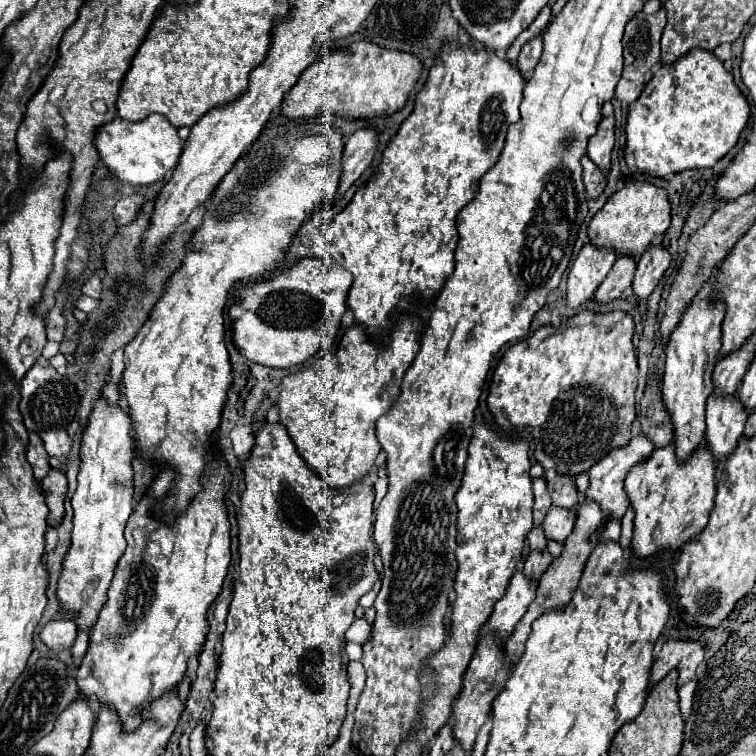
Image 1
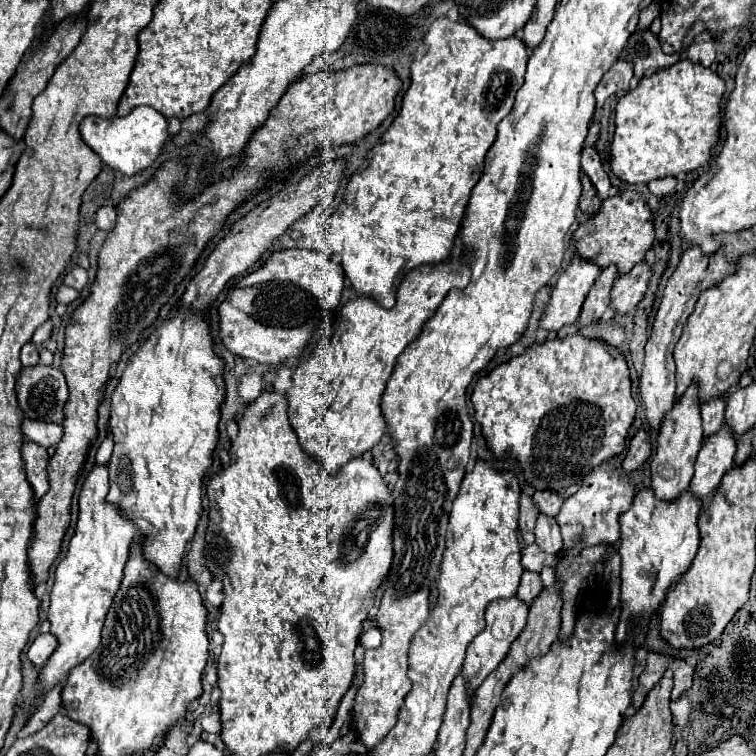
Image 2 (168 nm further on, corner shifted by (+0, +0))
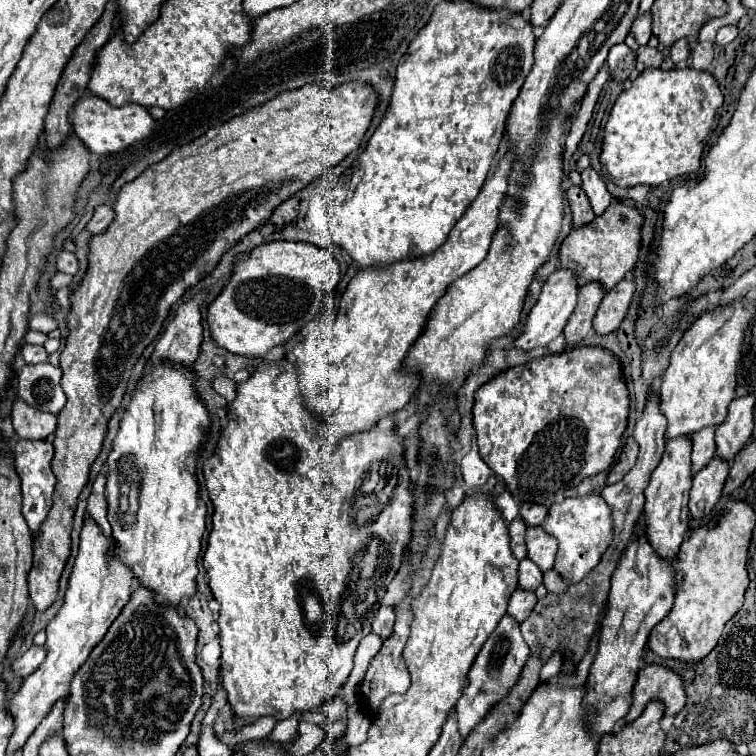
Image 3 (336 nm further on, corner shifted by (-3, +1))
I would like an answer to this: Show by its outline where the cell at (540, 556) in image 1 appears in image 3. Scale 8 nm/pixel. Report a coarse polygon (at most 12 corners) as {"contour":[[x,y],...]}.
{"contour":[[518,588],[508,602],[508,614],[524,622],[538,598]]}

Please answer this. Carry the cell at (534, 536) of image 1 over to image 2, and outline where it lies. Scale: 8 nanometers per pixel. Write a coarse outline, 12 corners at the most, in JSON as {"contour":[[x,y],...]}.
{"contour":[[537,545],[521,551],[521,565],[539,573],[543,567],[553,567],[559,555],[549,557]]}

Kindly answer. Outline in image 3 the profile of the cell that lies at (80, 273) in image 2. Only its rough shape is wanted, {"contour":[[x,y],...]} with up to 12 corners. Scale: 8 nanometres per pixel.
{"contour":[[60,252],[58,270],[78,272],[78,258],[72,252]]}

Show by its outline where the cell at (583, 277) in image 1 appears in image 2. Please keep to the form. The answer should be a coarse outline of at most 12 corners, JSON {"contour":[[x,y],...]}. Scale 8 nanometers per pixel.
{"contour":[[573,257],[553,285],[539,329],[573,325],[601,269]]}

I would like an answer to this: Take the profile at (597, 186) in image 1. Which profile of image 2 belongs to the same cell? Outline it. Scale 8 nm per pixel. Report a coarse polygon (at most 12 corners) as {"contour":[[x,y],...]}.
{"contour":[[581,175],[579,209],[587,215],[599,211],[601,199],[593,193],[589,177]]}

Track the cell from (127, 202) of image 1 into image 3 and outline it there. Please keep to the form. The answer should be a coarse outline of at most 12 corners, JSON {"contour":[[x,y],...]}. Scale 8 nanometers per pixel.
{"contour":[[104,204],[96,208],[86,228],[104,232],[114,220],[114,210]]}

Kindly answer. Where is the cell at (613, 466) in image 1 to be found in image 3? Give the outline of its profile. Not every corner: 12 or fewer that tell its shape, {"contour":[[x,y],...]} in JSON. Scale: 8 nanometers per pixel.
{"contour":[[598,492],[552,504],[554,570],[580,582],[612,544],[612,508]]}

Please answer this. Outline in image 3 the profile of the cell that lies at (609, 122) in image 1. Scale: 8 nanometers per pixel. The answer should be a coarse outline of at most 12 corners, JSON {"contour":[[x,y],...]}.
{"contour":[[594,168],[582,170],[582,188],[596,214],[610,206],[604,180]]}

